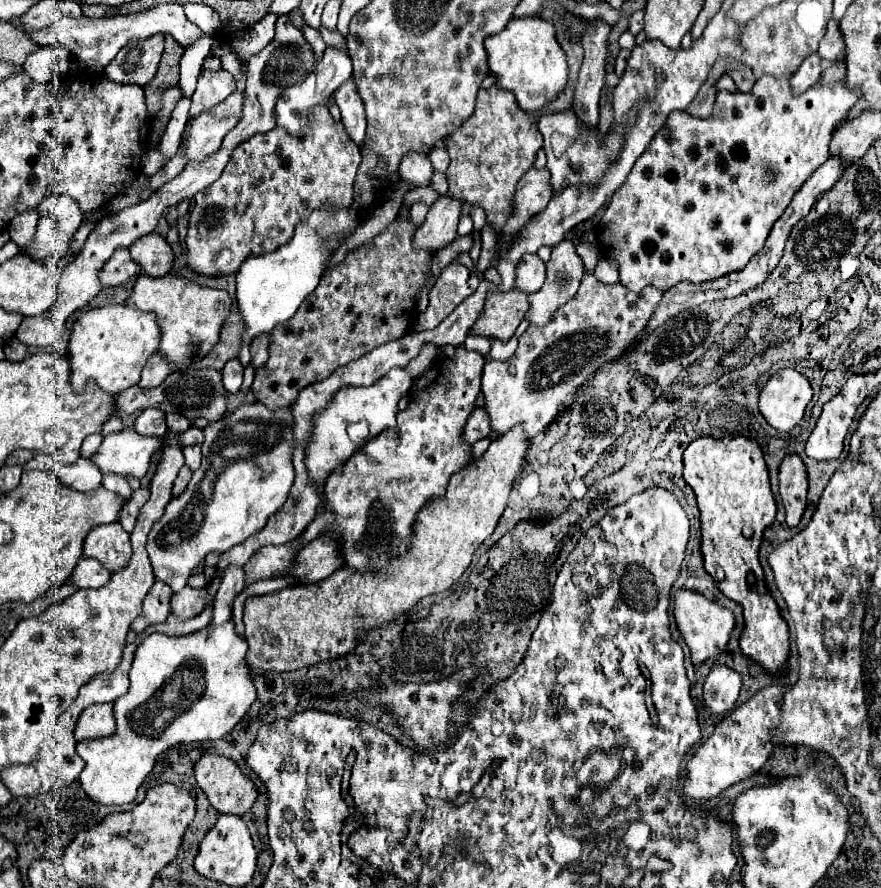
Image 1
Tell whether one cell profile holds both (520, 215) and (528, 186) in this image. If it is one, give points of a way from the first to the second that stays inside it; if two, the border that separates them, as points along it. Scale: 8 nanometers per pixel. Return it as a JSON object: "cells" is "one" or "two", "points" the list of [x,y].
{"cells":"one","points":[[526,201]]}

